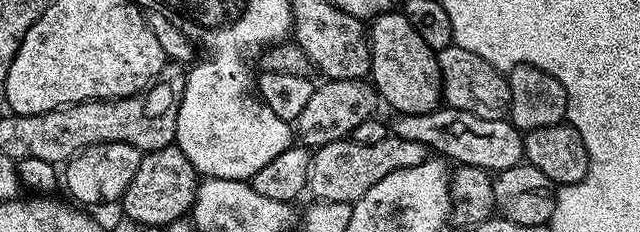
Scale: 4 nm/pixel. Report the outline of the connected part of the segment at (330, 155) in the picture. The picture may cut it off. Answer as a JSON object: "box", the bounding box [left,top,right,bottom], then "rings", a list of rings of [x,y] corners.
{"box":[307,137,431,204],"rings":[[[387,137],[379,145],[359,145],[352,138],[340,139],[312,152],[307,191],[317,201],[354,204],[364,199],[367,189],[381,187],[388,174],[418,166],[428,160],[430,155],[431,151],[425,145],[396,137]]]}

